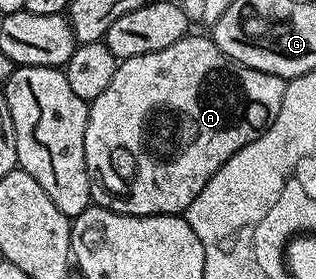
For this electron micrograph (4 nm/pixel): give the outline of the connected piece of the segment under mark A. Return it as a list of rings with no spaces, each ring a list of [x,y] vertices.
[[[187,36],[176,40],[176,44],[168,44],[168,48],[160,48],[160,52],[148,52],[144,56],[132,56],[131,58],[121,59],[116,68],[116,73],[113,74],[111,82],[108,83],[108,88],[104,88],[104,92],[100,92],[100,96],[96,96],[93,102],[89,103],[88,124],[84,128],[84,160],[86,161],[86,171],[90,177],[90,196],[93,205],[102,206],[104,209],[111,210],[117,214],[135,214],[136,216],[148,216],[149,214],[181,215],[188,208],[188,204],[192,204],[192,200],[196,200],[196,196],[200,196],[204,184],[208,184],[208,180],[212,180],[212,176],[216,176],[216,172],[220,172],[220,168],[224,164],[228,164],[228,160],[232,160],[232,156],[236,156],[236,152],[240,152],[240,148],[252,144],[252,140],[259,138],[272,124],[272,120],[276,120],[276,116],[280,116],[280,104],[284,104],[284,92],[286,91],[287,79],[281,78],[280,76],[272,76],[268,72],[253,70],[244,64],[240,64],[236,60],[232,60],[228,56],[224,56],[224,52],[220,52],[220,48],[214,43],[213,37],[194,37],[195,36]]]

